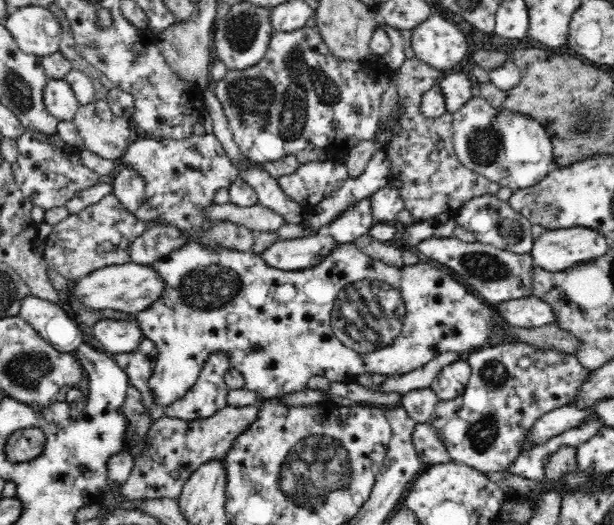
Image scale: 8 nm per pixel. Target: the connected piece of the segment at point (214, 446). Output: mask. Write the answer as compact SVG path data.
M264 399L254 404L236 408L226 405L208 416L196 420L182 420L171 416L161 416L153 420L147 431L147 449L134 461L134 467L127 481L112 494L114 504L118 501L142 499L179 500L189 476L208 460L223 459L231 450L233 442L257 418Z

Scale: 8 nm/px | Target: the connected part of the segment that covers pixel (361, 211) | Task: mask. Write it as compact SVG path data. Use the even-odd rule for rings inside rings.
M366 197L333 220L326 232L332 235L338 244L350 244L356 243L356 240L368 233L372 226L374 218L370 209L370 199Z

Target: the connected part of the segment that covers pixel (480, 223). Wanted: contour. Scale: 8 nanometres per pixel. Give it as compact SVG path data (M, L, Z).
M495 195L474 197L460 206L454 216L457 224L474 233L477 242L495 246L499 250L515 254L531 254L535 244L530 228L533 224L519 212L516 212L506 201Z

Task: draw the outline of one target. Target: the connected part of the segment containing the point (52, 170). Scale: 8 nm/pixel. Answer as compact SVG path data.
M28 130L16 138L16 149L18 156L11 163L11 171L23 195L31 201L31 206L36 205L46 210L64 207L68 201L101 183L100 175L83 163L80 151L64 142L57 132L48 134Z

